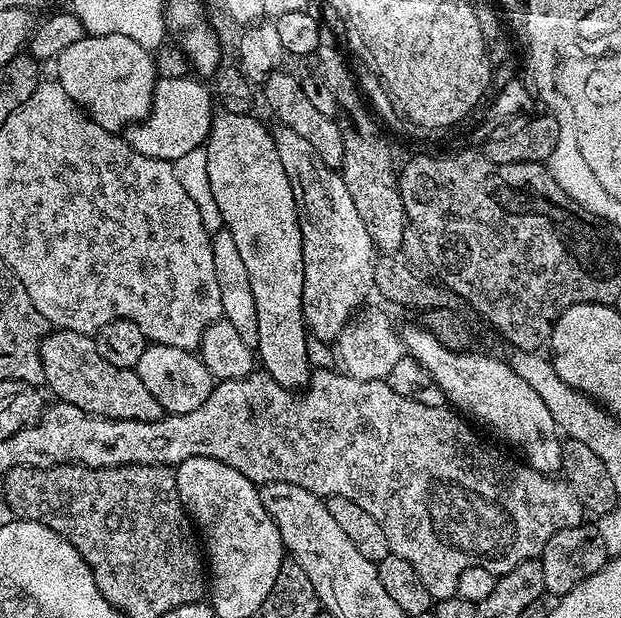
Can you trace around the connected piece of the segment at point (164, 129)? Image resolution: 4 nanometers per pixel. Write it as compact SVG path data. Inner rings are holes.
M191 75L181 78L159 77L155 83L155 94L149 115L144 121L138 121L136 125L126 130L127 142L137 151L141 151L141 155L149 155L153 159L165 159L172 163L181 159L181 155L186 155L188 151L204 148L208 137L211 136L211 125L217 116L217 105L213 100L212 90L208 86L206 89L202 84L206 85Z

